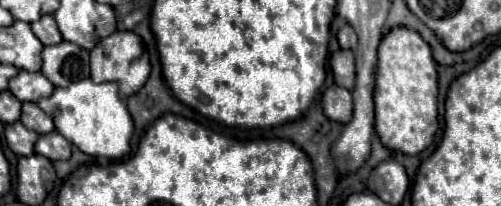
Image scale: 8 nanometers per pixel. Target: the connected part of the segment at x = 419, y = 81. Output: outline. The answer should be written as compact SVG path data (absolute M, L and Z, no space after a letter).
M407 27L391 29L377 49L377 85L375 85L375 131L381 143L391 151L419 155L433 143L437 121L437 63L431 47L417 31Z

